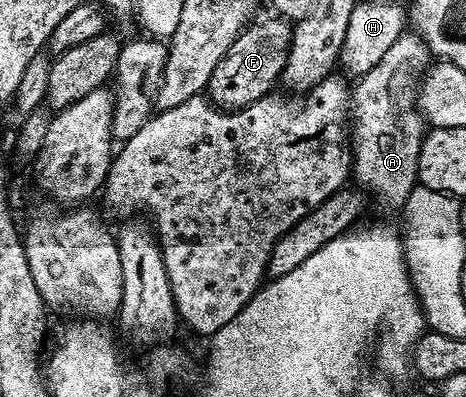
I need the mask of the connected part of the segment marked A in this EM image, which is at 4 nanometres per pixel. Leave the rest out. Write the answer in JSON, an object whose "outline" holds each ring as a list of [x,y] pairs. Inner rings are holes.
{"outline":[[[406,32],[399,36],[399,40],[395,40],[395,44],[391,44],[391,49],[385,53],[383,60],[379,60],[379,64],[375,64],[375,68],[371,68],[371,72],[356,79],[357,87],[354,85],[351,90],[351,174],[355,182],[357,178],[356,185],[362,191],[370,195],[373,193],[389,206],[404,207],[414,186],[418,185],[419,148],[427,133],[427,123],[415,105],[415,83],[430,62],[431,55],[425,47],[425,41],[416,33]]]}

